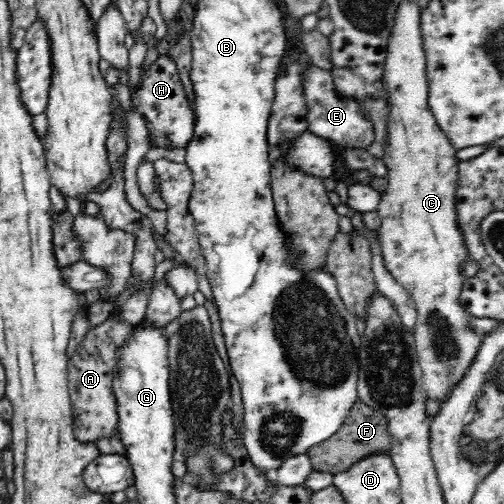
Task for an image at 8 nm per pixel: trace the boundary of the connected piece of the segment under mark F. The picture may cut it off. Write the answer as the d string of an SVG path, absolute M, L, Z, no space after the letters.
M358 400L352 407L349 418L340 430L328 440L320 443L308 452L314 471L344 472L357 461L363 460L370 452L389 452L390 439L387 431L387 419L380 413Z

